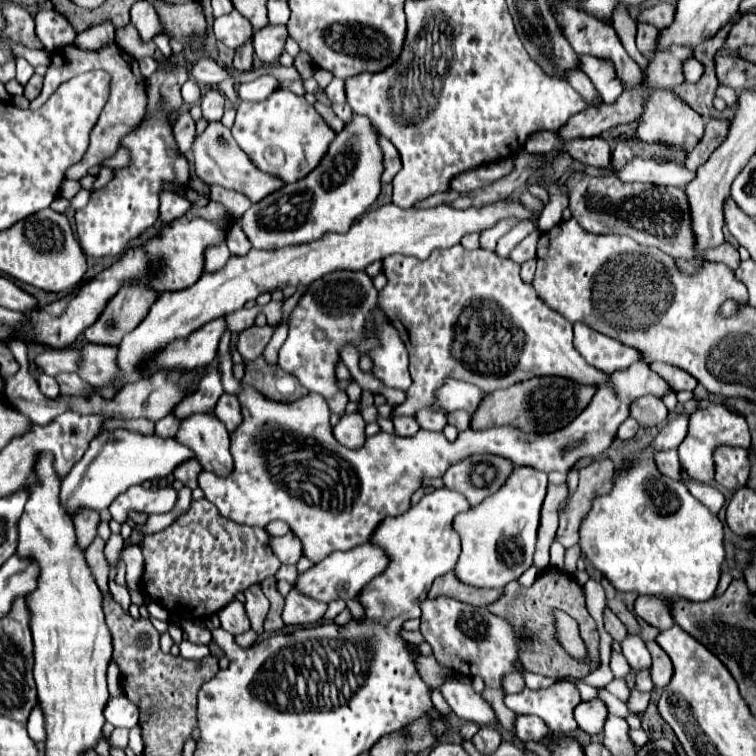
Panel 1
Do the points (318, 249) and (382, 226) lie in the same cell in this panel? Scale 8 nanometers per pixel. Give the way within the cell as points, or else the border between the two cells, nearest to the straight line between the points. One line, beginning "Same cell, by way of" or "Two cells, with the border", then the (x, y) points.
Same cell, by way of (349, 246)

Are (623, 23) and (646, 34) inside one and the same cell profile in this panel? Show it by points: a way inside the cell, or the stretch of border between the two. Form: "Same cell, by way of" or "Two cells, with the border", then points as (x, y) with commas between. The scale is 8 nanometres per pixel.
Two cells, with the border (638, 23), (636, 42), (637, 48), (639, 48), (639, 52), (641, 52), (643, 56), (651, 56), (651, 54), (655, 54)

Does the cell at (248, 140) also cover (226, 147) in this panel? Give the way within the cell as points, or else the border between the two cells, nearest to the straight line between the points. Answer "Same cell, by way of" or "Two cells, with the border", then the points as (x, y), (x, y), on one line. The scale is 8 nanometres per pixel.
Two cells, with the border (231, 129), (233, 138), (237, 141), (239, 148), (242, 148), (243, 152), (250, 157), (251, 162), (261, 172), (271, 173)

